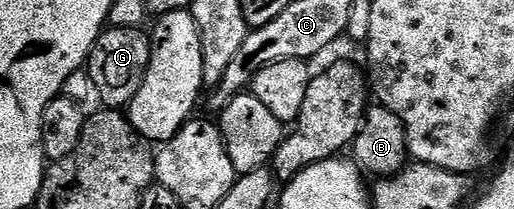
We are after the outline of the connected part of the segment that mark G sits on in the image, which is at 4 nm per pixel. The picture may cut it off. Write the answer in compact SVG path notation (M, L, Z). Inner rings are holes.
M107 27L98 35L98 40L92 46L88 71L97 99L102 99L101 103L105 107L122 110L136 98L150 65L152 40L144 33L142 28Z

